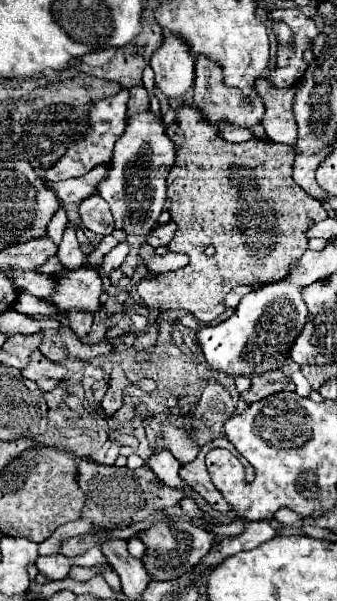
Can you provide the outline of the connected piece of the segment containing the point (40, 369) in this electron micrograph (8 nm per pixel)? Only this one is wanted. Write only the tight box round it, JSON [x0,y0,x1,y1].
[22,351,66,391]

